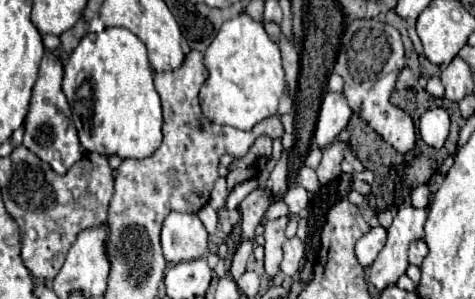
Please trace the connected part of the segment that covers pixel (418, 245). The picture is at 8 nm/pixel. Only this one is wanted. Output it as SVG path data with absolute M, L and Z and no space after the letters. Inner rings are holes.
M416 239L416 241L410 243L408 253L410 253L410 263L412 265L420 265L422 259L426 257L426 253L428 253L428 247L426 247L426 243L422 239Z

